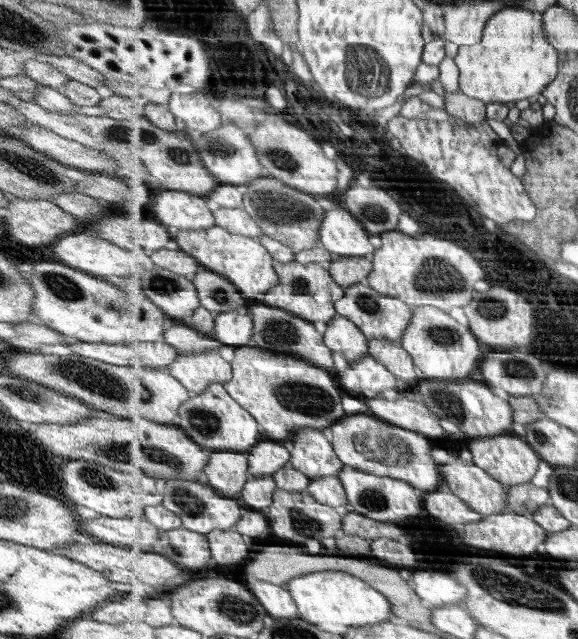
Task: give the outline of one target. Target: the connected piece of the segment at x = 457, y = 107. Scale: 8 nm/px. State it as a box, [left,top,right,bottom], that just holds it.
[445,91,487,124]

